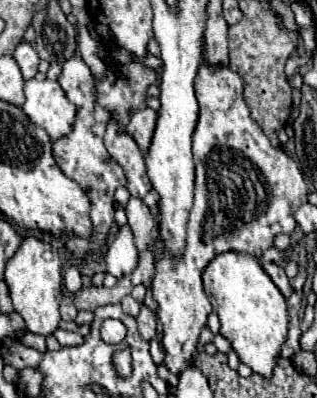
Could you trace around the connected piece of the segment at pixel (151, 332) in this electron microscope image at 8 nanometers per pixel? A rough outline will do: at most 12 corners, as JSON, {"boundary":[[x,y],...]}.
{"boundary":[[147,305],[137,315],[139,335],[157,337],[157,317]]}

